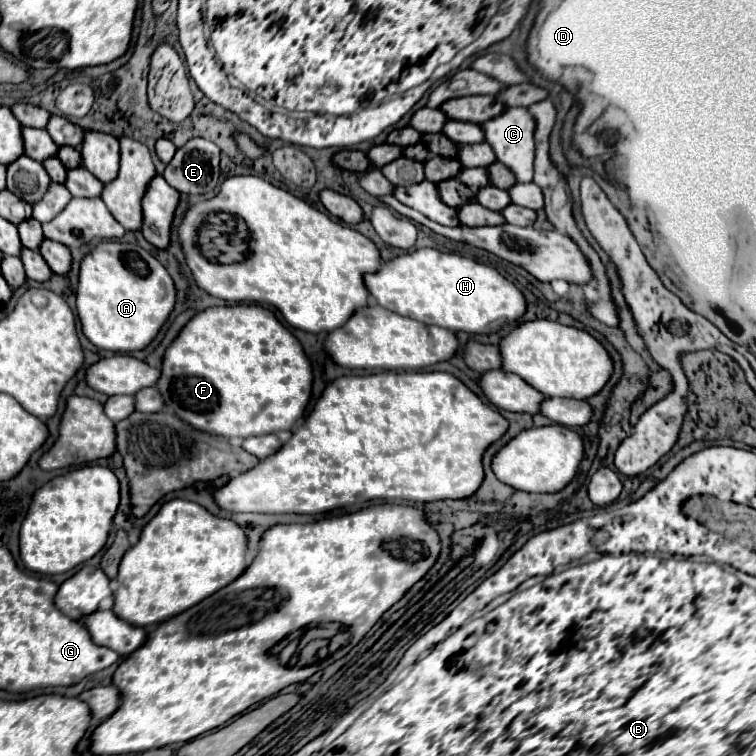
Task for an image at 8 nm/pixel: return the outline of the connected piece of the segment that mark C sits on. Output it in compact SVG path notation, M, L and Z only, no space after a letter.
M522 107L506 109L506 113L502 113L496 119L486 121L482 127L486 133L486 143L490 143L494 147L498 161L504 163L508 169L512 169L520 183L532 181L532 175L534 175L534 129L536 129L536 121L534 121L532 113Z

